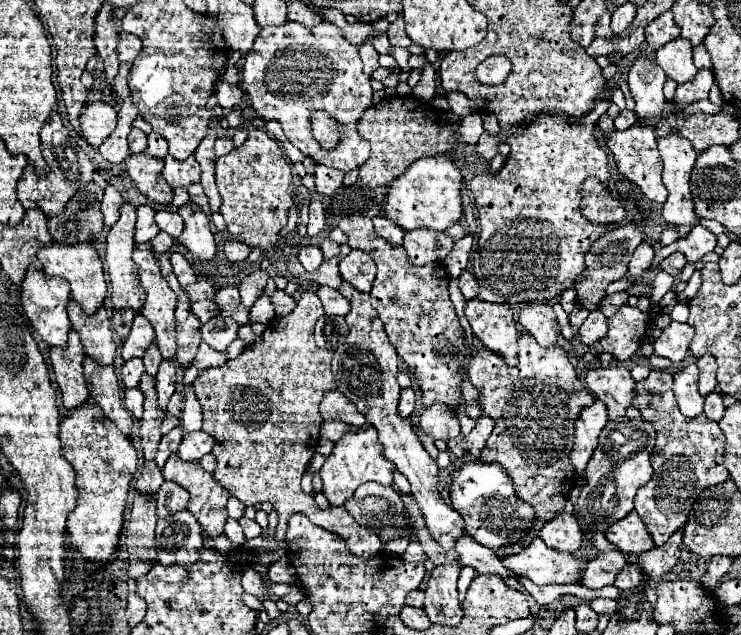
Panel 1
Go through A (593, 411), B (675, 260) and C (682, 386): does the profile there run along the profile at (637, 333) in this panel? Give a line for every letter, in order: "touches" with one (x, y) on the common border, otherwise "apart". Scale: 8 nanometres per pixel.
A: apart
B: apart
C: apart

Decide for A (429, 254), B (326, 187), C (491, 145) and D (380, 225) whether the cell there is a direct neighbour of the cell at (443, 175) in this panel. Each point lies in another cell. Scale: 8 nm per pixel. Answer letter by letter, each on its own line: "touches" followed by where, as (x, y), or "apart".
A: touches (427, 227)
B: apart
C: apart
D: touches (391, 221)

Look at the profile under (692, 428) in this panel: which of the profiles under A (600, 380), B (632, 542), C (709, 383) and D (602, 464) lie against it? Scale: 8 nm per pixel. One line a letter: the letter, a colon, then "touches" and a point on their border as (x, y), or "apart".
A: touches (634, 393)
B: touches (645, 527)
C: apart
D: touches (649, 458)

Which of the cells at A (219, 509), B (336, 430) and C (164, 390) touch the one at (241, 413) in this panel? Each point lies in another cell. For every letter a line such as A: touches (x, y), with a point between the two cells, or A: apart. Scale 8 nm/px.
A: touches (221, 485)
B: touches (320, 428)
C: apart

